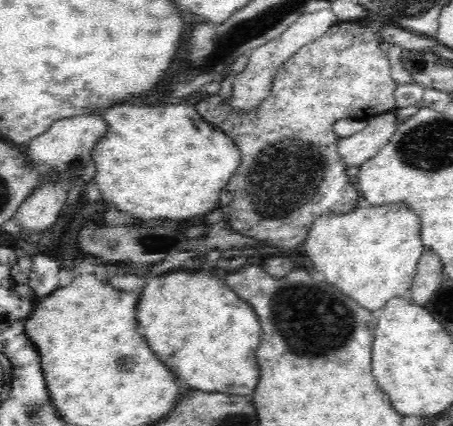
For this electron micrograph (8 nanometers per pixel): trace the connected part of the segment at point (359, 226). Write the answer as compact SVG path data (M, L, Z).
M401 204L357 206L343 215L322 215L314 222L308 238L302 245L314 269L326 277L326 282L372 312L380 310L391 298L409 295L418 259L426 249L421 241L418 216L406 205Z

